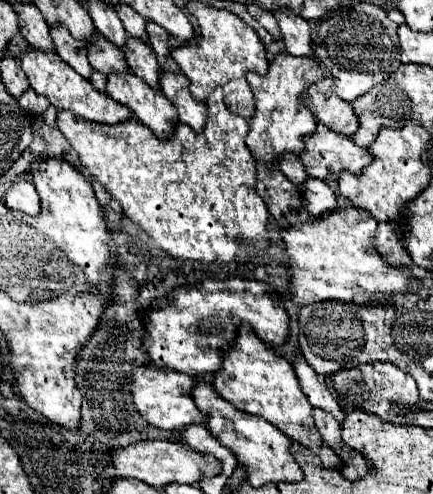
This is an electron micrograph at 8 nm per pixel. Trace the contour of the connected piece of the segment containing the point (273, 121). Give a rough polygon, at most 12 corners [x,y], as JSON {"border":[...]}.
{"border":[[282,51],[246,79],[256,99],[246,145],[264,163],[298,155],[316,129],[300,97],[318,61]]}

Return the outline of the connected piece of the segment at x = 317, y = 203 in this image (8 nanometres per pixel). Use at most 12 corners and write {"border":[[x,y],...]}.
{"border":[[308,177],[300,187],[304,209],[320,217],[338,207],[324,181]]}

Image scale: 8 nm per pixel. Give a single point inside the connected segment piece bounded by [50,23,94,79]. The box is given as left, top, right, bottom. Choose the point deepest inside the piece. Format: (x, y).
(73, 51)

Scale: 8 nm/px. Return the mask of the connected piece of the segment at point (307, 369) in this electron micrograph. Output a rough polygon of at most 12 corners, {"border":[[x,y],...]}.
{"border":[[300,353],[292,367],[314,407],[344,419],[332,393]]}

